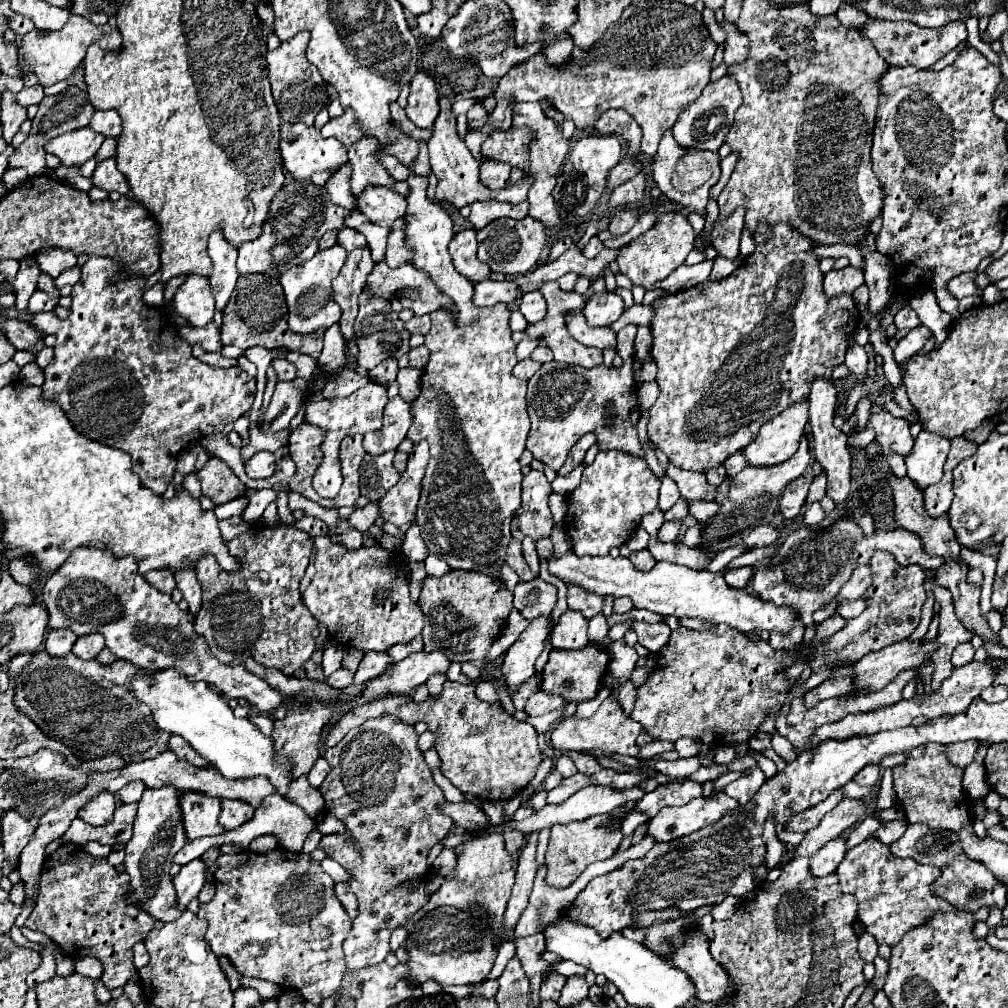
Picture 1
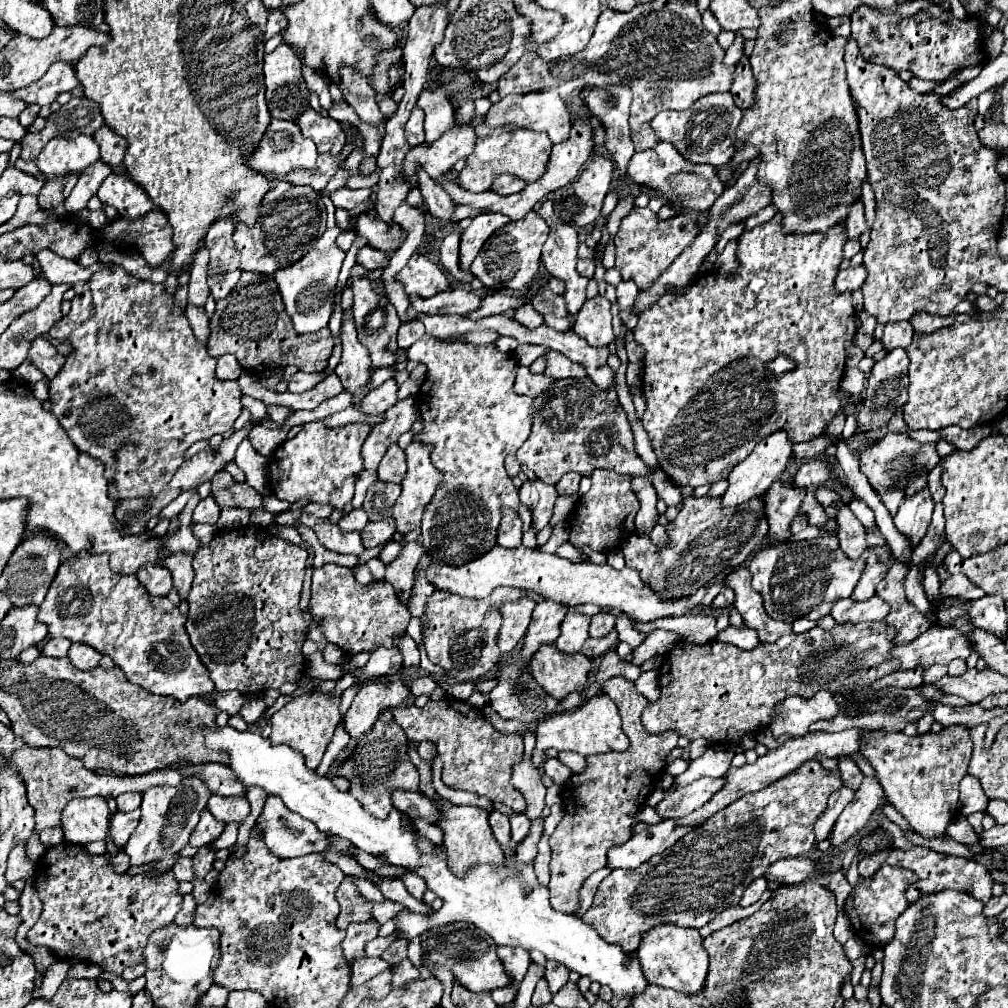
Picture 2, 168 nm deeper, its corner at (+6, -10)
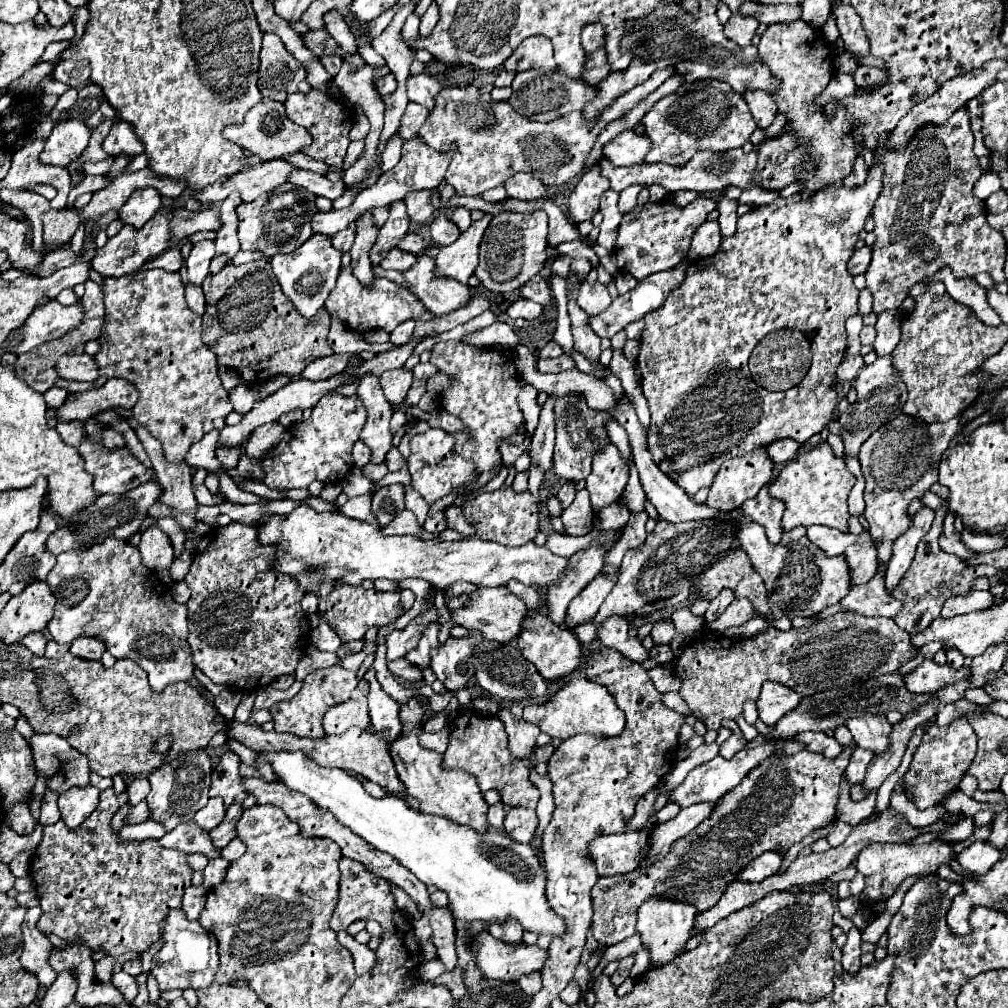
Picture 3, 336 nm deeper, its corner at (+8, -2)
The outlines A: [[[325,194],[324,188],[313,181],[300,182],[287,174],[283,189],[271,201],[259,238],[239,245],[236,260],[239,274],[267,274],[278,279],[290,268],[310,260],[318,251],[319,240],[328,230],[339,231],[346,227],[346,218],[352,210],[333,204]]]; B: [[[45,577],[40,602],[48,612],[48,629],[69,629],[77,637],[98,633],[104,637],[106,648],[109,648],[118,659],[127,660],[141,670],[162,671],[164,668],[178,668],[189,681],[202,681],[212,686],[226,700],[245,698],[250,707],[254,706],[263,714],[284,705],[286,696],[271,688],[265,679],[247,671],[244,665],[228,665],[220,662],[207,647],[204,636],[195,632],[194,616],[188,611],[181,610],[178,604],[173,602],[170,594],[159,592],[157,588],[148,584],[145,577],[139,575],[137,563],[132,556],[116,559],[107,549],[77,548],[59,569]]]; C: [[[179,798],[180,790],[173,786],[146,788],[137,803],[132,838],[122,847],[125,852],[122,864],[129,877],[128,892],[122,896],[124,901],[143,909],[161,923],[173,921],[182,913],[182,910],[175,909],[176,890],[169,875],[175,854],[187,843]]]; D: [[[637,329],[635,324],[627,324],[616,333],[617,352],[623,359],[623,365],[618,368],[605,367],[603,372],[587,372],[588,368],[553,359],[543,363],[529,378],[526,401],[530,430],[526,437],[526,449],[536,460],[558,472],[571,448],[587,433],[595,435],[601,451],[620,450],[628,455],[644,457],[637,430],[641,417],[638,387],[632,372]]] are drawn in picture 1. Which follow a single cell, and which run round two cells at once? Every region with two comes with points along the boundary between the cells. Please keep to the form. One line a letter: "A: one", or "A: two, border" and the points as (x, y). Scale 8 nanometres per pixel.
A: one
B: one
C: one
D: one

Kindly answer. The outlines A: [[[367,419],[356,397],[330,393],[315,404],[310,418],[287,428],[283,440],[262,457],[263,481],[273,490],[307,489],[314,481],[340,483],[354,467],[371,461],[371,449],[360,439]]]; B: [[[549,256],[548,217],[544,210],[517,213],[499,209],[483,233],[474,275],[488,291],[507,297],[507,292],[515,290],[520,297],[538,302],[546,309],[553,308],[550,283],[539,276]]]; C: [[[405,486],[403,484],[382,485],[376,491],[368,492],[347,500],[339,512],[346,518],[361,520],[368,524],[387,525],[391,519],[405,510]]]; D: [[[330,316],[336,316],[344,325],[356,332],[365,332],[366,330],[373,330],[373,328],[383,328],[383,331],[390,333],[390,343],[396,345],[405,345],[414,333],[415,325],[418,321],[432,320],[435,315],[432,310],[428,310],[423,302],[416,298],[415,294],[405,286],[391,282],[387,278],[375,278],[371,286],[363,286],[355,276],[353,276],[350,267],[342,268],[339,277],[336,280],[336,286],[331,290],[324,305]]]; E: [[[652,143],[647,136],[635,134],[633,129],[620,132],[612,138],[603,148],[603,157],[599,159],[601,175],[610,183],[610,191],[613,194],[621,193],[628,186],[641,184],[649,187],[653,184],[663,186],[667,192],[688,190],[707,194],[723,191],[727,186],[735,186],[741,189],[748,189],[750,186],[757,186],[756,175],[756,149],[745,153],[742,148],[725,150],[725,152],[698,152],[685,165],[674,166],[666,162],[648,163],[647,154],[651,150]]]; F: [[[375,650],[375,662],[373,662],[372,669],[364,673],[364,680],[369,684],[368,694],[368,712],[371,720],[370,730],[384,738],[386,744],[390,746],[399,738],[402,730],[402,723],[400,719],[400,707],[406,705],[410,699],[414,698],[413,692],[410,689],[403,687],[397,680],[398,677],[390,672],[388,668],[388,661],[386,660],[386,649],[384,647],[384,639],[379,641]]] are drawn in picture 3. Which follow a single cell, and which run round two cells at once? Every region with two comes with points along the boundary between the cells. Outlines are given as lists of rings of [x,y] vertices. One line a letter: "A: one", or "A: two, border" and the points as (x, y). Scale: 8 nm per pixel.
A: two, border (360, 439), (351, 449), (354, 466)
B: two, border (538, 275), (536, 274), (528, 280), (518, 292)
C: two, border (372, 492), (370, 509), (377, 522)
D: two, border (417, 321), (413, 318), (404, 319), (389, 332)
E: two, border (603, 157), (618, 166), (635, 165), (645, 161)
F: two, border (371, 669), (374, 671), (378, 684), (400, 706)

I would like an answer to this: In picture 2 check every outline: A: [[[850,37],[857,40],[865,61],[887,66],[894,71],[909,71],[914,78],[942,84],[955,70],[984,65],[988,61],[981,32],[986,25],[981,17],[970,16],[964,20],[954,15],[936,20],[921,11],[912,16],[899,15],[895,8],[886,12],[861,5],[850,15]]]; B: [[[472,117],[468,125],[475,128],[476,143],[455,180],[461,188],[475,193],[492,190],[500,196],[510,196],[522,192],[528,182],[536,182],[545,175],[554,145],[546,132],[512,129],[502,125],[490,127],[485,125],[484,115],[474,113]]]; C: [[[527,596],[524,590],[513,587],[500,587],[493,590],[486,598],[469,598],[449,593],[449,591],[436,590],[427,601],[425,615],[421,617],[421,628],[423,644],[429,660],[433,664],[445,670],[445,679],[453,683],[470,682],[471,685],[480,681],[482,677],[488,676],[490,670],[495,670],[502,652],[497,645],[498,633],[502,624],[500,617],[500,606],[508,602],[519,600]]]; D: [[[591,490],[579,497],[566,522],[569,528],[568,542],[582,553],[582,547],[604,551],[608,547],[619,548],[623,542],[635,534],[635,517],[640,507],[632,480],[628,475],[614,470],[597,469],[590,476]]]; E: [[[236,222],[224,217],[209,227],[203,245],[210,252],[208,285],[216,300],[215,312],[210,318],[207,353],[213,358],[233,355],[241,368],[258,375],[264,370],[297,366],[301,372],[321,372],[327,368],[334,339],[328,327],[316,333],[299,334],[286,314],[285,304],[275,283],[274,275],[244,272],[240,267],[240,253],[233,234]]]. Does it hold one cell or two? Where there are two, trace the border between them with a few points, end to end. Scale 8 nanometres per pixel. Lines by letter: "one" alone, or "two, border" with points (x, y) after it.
A: one
B: two, border (527, 182), (521, 177), (505, 172), (501, 173), (492, 182), (492, 189)
C: one
D: one
E: two, border (242, 271), (230, 291), (216, 301)

